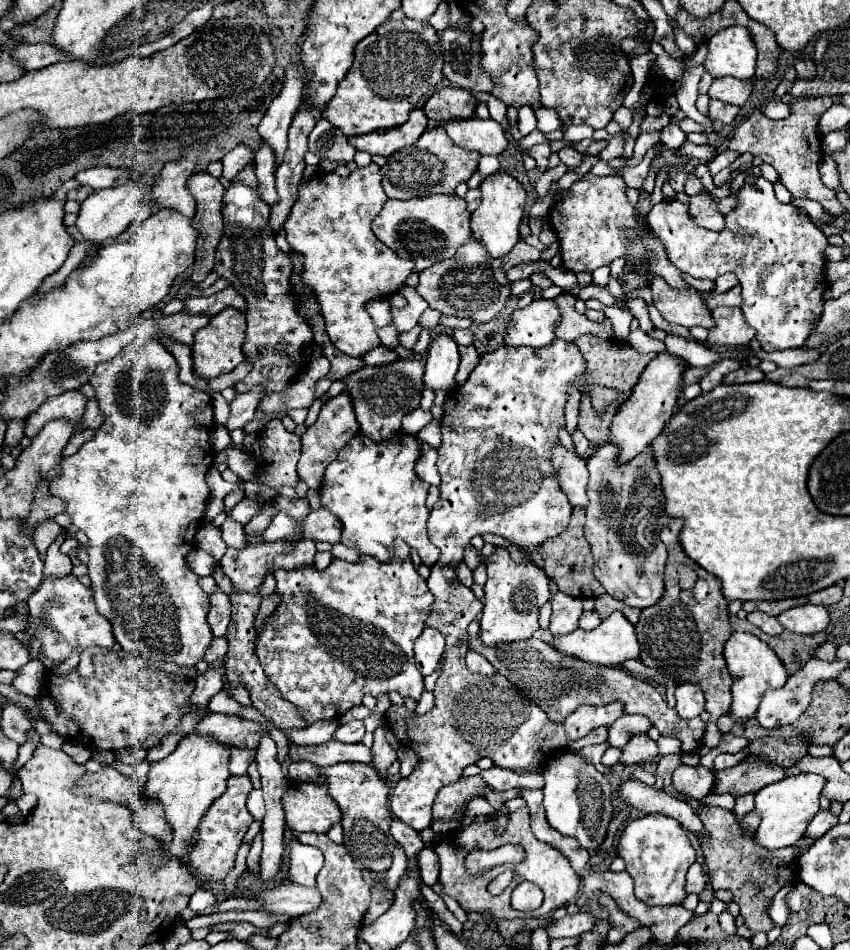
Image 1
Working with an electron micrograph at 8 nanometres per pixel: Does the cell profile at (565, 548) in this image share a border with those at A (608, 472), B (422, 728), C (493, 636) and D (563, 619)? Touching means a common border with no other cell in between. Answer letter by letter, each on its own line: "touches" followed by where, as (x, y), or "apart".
A: touches (591, 553)
B: touches (561, 531)
C: touches (545, 574)
D: touches (570, 594)

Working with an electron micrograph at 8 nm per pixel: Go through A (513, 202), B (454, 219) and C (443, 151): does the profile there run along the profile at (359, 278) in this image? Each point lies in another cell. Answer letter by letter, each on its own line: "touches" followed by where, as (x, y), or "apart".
A: apart
B: touches (385, 243)
C: touches (382, 184)

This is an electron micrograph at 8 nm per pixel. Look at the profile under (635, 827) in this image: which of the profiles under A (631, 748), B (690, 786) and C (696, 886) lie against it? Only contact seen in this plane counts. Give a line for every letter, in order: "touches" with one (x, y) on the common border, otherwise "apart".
A: apart
B: apart
C: touches (686, 878)

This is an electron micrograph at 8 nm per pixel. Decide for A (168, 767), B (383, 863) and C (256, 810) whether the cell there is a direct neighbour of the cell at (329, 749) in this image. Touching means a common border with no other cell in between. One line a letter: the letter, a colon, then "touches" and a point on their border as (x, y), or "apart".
A: apart
B: touches (346, 761)
C: apart

